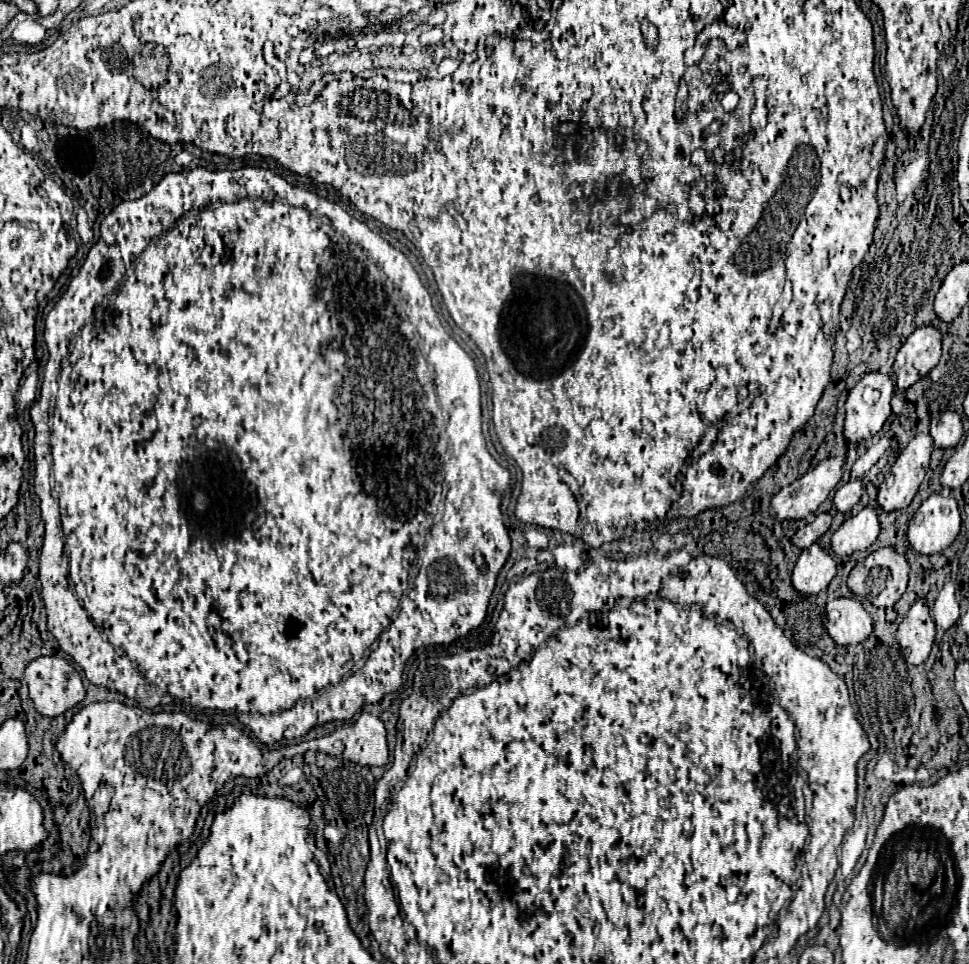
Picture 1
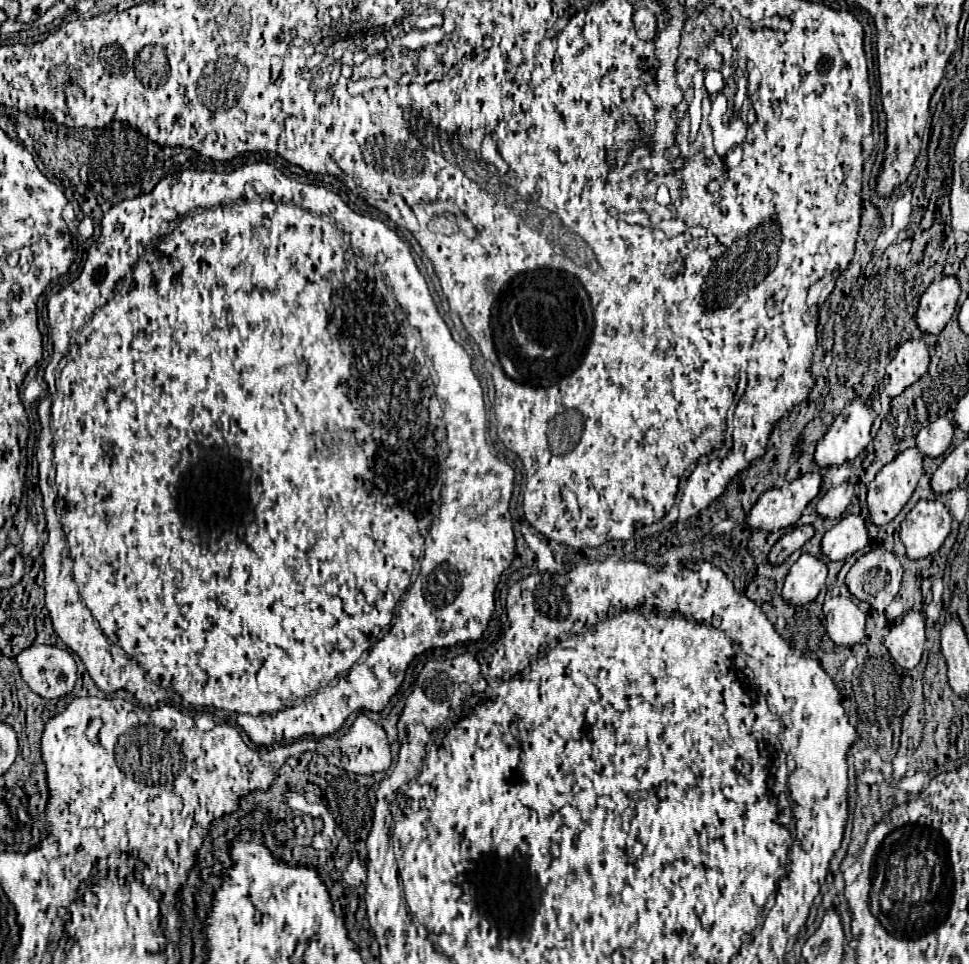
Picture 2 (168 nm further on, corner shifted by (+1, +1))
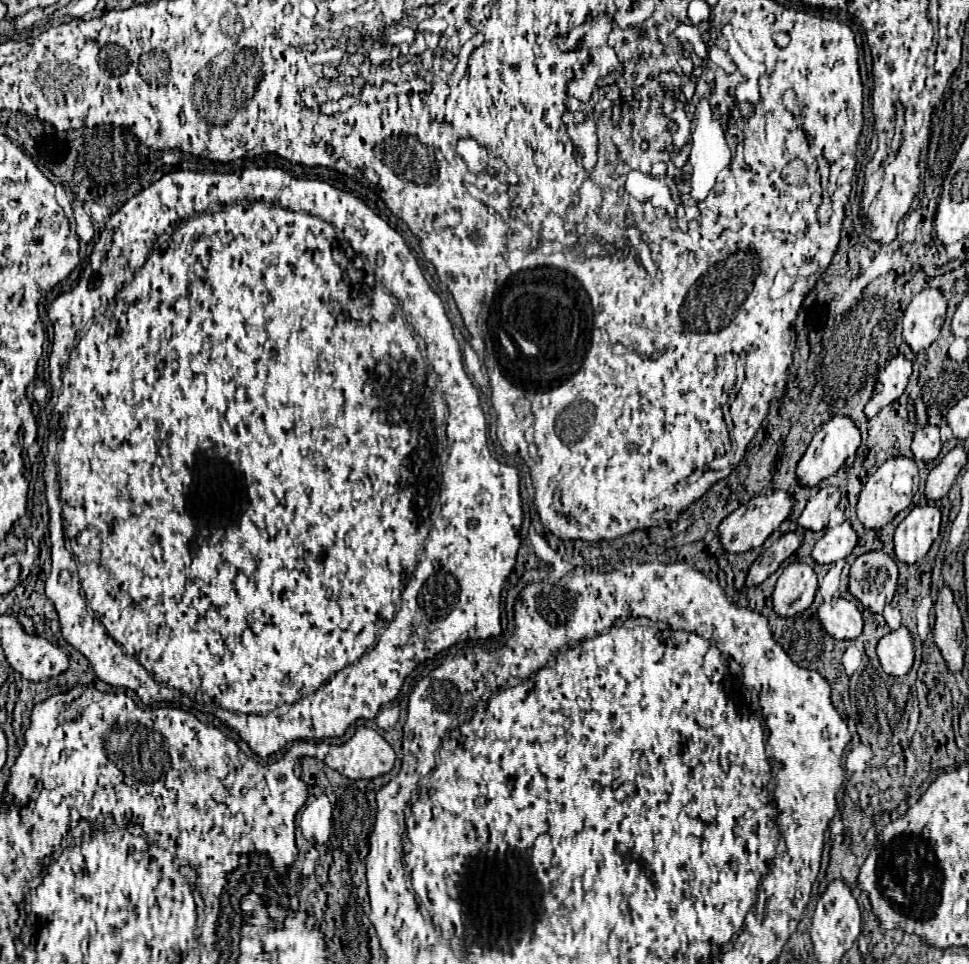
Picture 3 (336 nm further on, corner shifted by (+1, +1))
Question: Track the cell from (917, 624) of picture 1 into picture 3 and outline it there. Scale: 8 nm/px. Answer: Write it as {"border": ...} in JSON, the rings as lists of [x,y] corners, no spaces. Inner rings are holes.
{"border":[[[901,625],[899,629],[885,635],[877,645],[877,655],[885,673],[897,677],[905,675],[913,667],[915,655],[915,645],[909,629]]]}

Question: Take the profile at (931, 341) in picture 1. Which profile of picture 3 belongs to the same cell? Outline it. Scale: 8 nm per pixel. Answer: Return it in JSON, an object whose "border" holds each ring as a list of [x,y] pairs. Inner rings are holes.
{"border":[[[903,353],[895,355],[889,361],[885,371],[879,373],[871,401],[865,405],[867,417],[873,417],[879,409],[883,409],[885,405],[893,403],[897,397],[903,395],[909,379],[911,379],[911,371],[913,371],[913,361],[907,359]]]}

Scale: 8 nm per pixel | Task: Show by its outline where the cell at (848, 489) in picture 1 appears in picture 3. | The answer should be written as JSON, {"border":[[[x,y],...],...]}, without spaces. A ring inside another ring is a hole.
{"border":[[[821,487],[815,497],[809,499],[805,511],[797,519],[799,527],[811,529],[811,531],[821,531],[829,523],[829,513],[839,505],[841,501],[841,491],[839,487]]]}

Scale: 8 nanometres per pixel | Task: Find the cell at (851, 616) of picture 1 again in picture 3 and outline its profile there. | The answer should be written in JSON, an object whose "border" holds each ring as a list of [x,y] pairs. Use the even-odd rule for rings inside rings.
{"border":[[[843,597],[825,601],[819,605],[817,615],[819,615],[821,625],[833,639],[853,641],[861,635],[863,617],[855,601],[847,601]]]}

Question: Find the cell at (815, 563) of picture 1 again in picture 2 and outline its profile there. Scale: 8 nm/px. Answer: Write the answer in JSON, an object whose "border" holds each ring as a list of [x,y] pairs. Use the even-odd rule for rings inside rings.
{"border":[[[801,553],[801,557],[789,569],[783,583],[783,599],[793,605],[811,603],[825,585],[827,567],[813,555]]]}

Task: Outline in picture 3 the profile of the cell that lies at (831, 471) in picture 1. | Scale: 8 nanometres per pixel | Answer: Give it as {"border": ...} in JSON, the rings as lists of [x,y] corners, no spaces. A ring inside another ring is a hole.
{"border":[[[771,491],[769,495],[759,495],[753,497],[749,503],[741,505],[737,511],[733,511],[721,525],[719,525],[719,535],[721,543],[729,553],[745,553],[753,547],[761,547],[763,541],[779,529],[779,525],[791,517],[795,509],[795,497],[789,491]]]}

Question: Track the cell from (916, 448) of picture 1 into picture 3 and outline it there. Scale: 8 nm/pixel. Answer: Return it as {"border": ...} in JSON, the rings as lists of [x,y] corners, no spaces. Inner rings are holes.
{"border":[[[893,457],[885,461],[865,483],[859,503],[857,503],[857,517],[867,529],[881,529],[883,525],[891,523],[895,515],[911,505],[913,495],[919,489],[919,469],[913,459],[907,457]]]}

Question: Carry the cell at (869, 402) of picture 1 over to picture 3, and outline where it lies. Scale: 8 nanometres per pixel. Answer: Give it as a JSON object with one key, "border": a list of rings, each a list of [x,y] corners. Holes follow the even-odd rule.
{"border":[[[837,415],[833,417],[831,421],[827,421],[813,437],[813,441],[809,443],[803,459],[799,461],[797,465],[797,479],[801,485],[817,485],[819,481],[831,477],[833,473],[837,473],[843,463],[855,455],[855,451],[859,449],[861,445],[861,431],[859,427],[855,425],[855,421],[851,417],[845,417],[845,415]]]}

